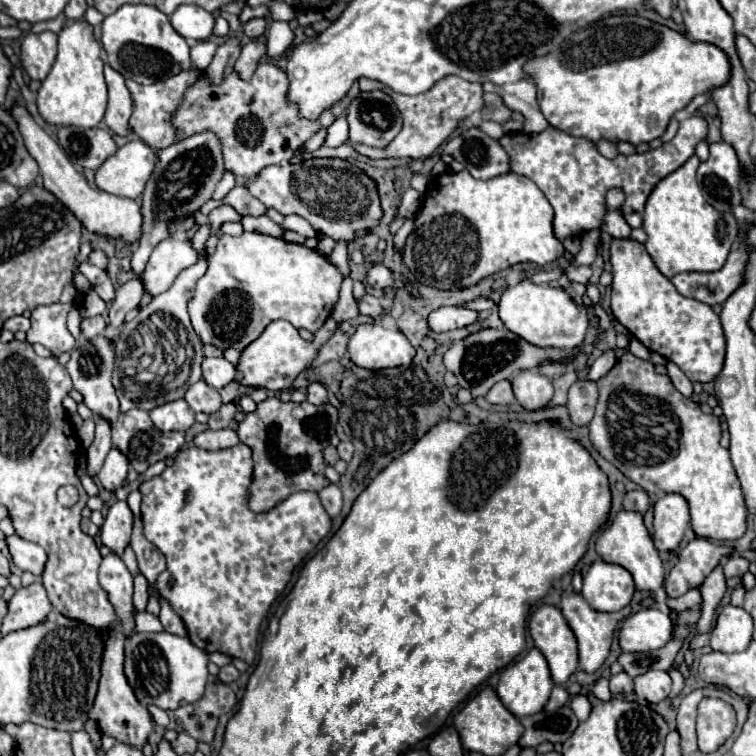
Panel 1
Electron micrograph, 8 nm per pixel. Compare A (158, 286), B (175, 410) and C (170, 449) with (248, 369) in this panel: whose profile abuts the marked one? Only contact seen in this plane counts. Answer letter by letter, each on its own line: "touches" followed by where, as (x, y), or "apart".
A: apart
B: apart
C: apart

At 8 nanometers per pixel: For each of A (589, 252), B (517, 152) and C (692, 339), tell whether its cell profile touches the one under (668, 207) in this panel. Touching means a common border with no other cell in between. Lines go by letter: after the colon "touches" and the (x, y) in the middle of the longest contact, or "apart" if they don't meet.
A: apart
B: touches (669, 173)
C: touches (655, 263)

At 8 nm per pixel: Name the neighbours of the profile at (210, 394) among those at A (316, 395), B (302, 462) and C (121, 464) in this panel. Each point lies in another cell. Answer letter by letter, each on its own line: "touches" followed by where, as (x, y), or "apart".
A: apart
B: apart
C: apart

